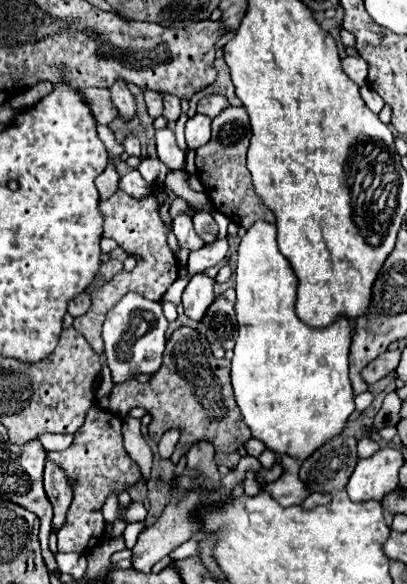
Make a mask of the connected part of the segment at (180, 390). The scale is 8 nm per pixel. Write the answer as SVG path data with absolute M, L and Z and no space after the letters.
M186 326L178 328L170 336L164 364L160 372L150 378L150 382L128 382L112 388L110 410L116 416L126 418L136 406L144 406L152 416L152 440L160 440L160 436L170 428L178 428L182 432L176 452L172 454L172 462L178 462L184 450L202 438L212 440L216 444L216 452L236 452L238 446L244 446L252 438L234 402L234 392L230 386L230 360L214 358L206 336Z

